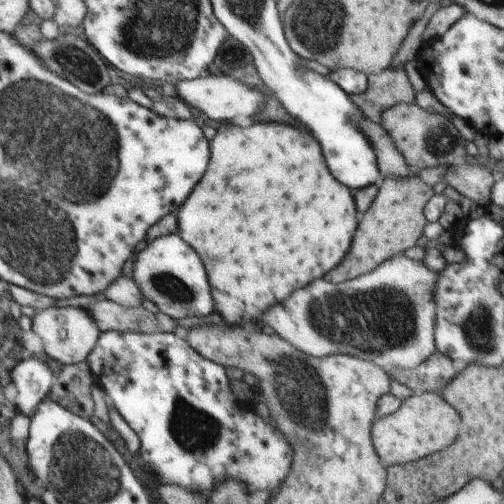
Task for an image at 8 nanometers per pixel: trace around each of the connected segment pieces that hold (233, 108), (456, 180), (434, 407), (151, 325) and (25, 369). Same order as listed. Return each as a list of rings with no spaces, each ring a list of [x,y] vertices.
[[[204,75],[204,78],[193,78],[187,81],[180,81],[167,90],[173,91],[177,97],[187,103],[195,113],[204,112],[208,118],[222,123],[234,123],[234,120],[250,118],[263,107],[263,100],[267,94],[262,96],[261,92],[251,90],[250,86],[226,75]]]
[[[450,164],[445,176],[445,183],[453,186],[462,196],[474,200],[477,206],[491,204],[490,190],[496,177],[482,165]]]
[[[424,391],[424,394],[414,394],[403,400],[392,414],[375,419],[372,440],[382,466],[387,469],[417,461],[450,446],[457,439],[460,425],[461,414],[441,392]]]
[[[106,297],[94,299],[83,308],[93,319],[98,330],[138,331],[140,333],[172,333],[176,328],[174,320],[167,314],[153,314],[141,305],[125,307]]]
[[[34,356],[17,364],[10,374],[10,381],[16,387],[17,417],[27,420],[36,406],[51,392],[54,373],[46,359]]]

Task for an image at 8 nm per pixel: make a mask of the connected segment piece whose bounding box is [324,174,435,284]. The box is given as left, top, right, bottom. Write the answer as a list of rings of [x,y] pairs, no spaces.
[[[410,174],[404,178],[386,177],[380,180],[370,208],[359,215],[359,225],[347,255],[334,268],[334,272],[327,272],[324,278],[338,284],[365,275],[374,271],[384,261],[402,255],[408,248],[416,246],[424,232],[424,226],[428,224],[425,206],[434,195],[432,187],[424,183],[418,174]]]

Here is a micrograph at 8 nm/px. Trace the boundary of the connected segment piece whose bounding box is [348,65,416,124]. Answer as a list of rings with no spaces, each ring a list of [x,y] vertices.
[[[405,66],[393,70],[391,68],[384,69],[379,73],[372,73],[366,76],[366,90],[360,94],[348,95],[353,104],[359,108],[364,118],[382,122],[382,111],[390,108],[392,105],[398,103],[416,103],[416,92],[410,83]]]

